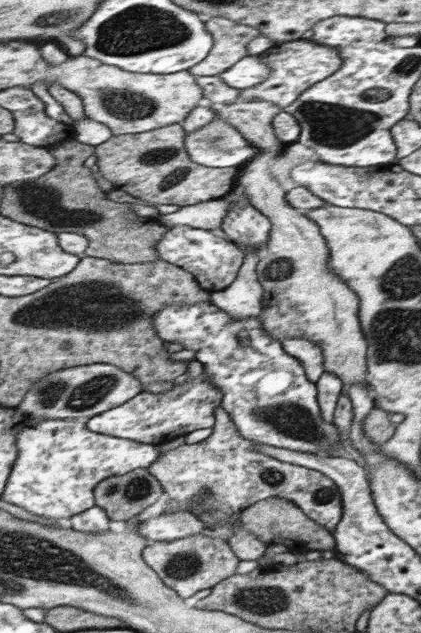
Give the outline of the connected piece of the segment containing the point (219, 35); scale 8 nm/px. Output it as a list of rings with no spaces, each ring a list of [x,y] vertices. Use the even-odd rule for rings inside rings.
[[[222,17],[207,18],[206,26],[214,36],[214,48],[205,61],[189,69],[196,77],[219,75],[228,70],[248,56],[248,43],[260,34],[257,28]]]

